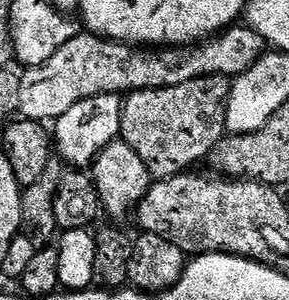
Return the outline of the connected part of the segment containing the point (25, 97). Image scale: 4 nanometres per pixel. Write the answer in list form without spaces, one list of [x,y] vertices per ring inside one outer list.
[[[236,24],[204,41],[190,46],[172,46],[170,48],[136,48],[125,42],[113,42],[110,38],[101,38],[97,34],[81,32],[65,48],[59,49],[54,56],[49,56],[45,64],[24,69],[23,79],[17,82],[17,110],[28,122],[50,123],[65,116],[73,104],[89,100],[102,94],[126,96],[132,90],[156,90],[177,84],[189,84],[189,80],[201,78],[204,74],[224,74],[232,80],[255,64],[265,53],[263,37],[246,24]]]

